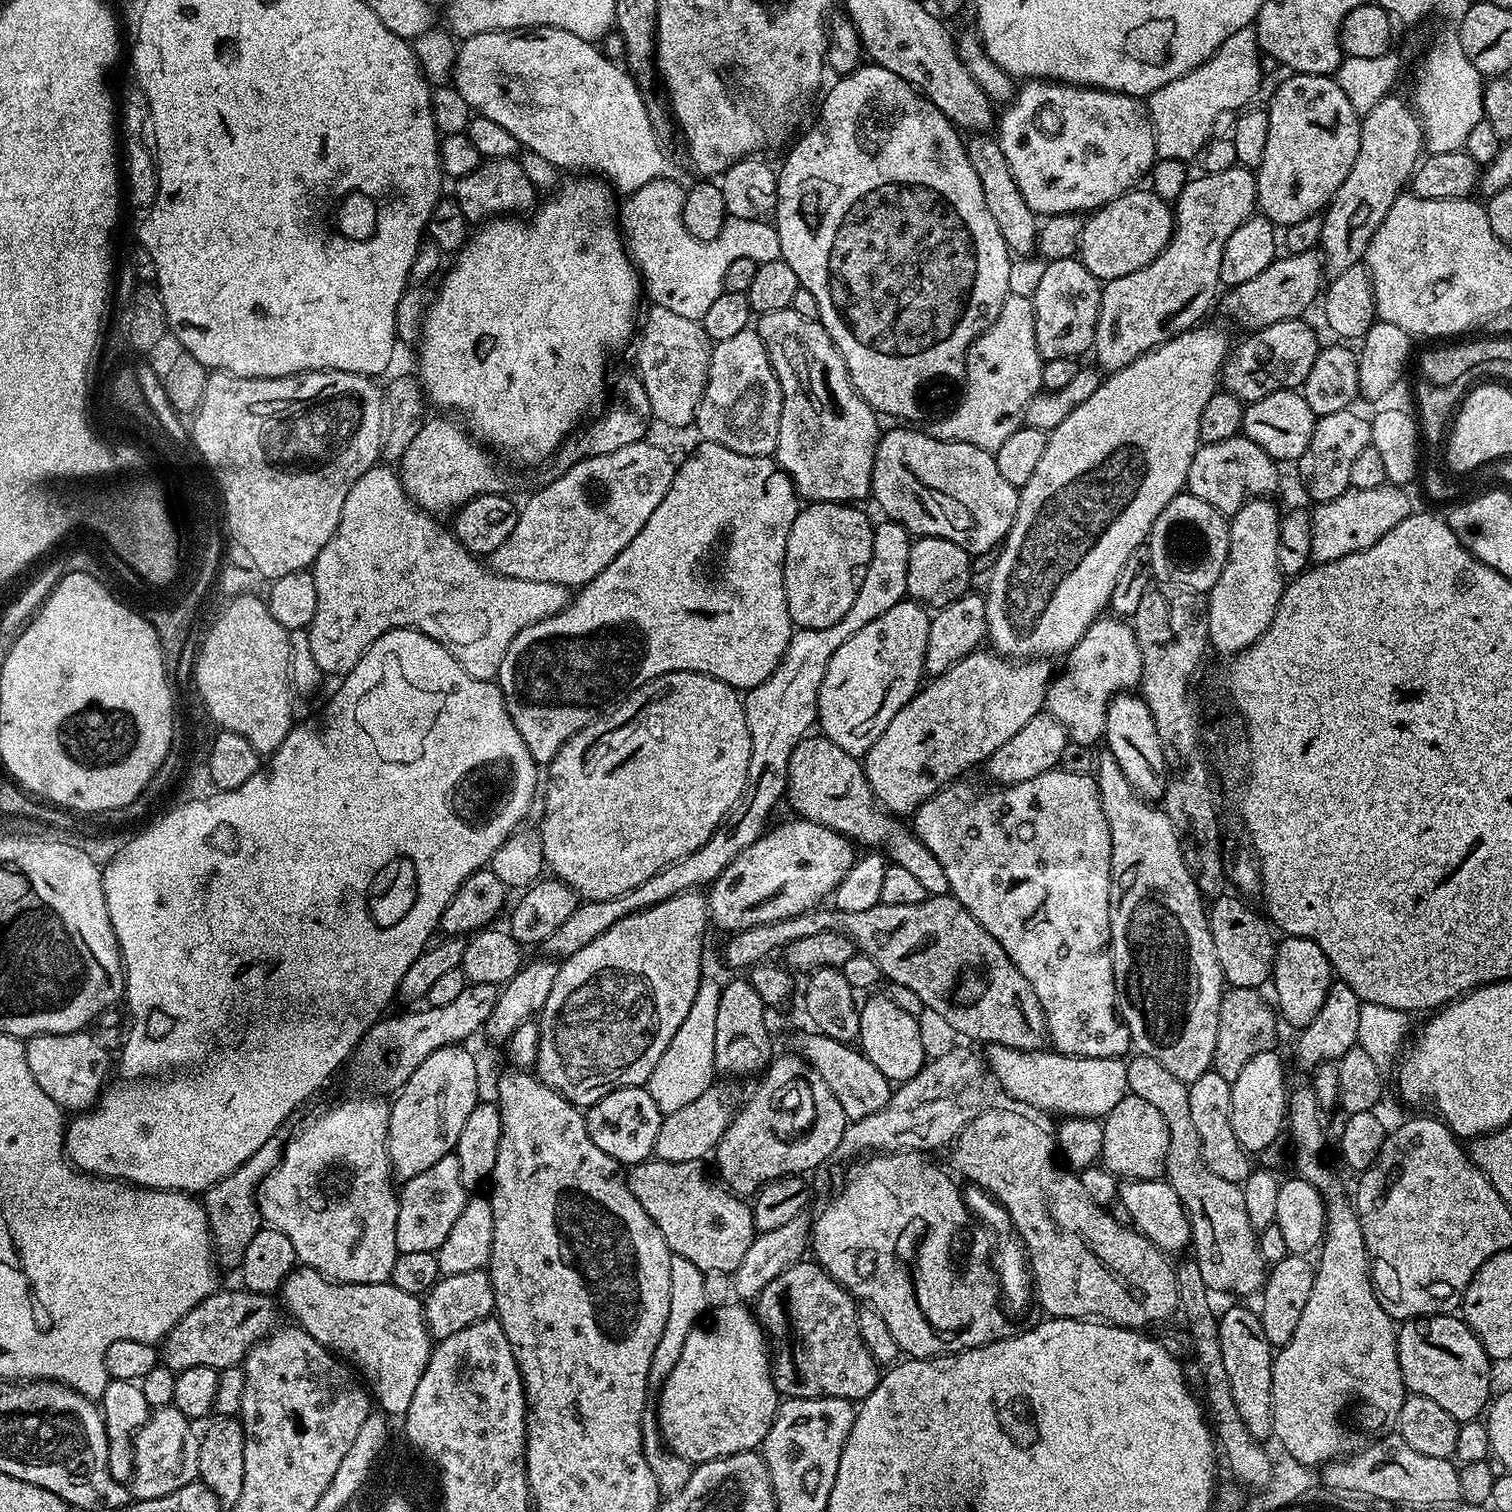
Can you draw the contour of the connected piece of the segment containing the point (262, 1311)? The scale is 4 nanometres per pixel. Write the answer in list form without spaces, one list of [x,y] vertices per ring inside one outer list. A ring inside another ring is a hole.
[[[237,1288],[212,1292],[169,1330],[162,1341],[163,1367],[175,1373],[190,1370],[190,1366],[210,1366],[217,1370],[235,1368],[259,1340],[277,1327],[278,1304],[271,1295]]]

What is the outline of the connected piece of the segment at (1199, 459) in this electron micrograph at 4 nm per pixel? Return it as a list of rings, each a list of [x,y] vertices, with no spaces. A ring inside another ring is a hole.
[[[1237,434],[1226,438],[1226,442],[1200,444],[1190,462],[1186,491],[1210,502],[1225,518],[1230,518],[1244,505],[1245,500],[1268,498],[1280,484],[1277,461],[1251,441],[1246,435]]]

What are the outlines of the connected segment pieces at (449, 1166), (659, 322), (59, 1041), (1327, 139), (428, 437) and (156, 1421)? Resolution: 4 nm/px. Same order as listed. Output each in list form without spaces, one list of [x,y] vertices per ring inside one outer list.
[[[455,1154],[438,1158],[430,1170],[422,1170],[422,1174],[414,1174],[414,1178],[403,1181],[398,1192],[397,1253],[437,1252],[442,1242],[446,1242],[446,1234],[450,1234],[458,1214],[462,1214],[462,1206],[466,1206],[469,1198],[470,1192],[462,1182],[462,1170],[458,1168]]]
[[[652,304],[649,309],[645,316],[643,313],[642,327],[639,329],[634,349],[636,348],[636,364],[640,367],[638,375],[646,390],[646,398],[650,398],[652,419],[657,425],[665,424],[668,428],[684,428],[687,424],[689,427],[696,419],[700,399],[708,386],[708,371],[714,342],[706,334],[701,321],[681,318],[679,314],[674,314],[657,304]]]
[[[91,1031],[70,1034],[38,1034],[27,1037],[26,1066],[34,1074],[34,1082],[42,1086],[45,1094],[50,1094],[62,1110],[80,1114],[91,1109],[100,1098],[101,1091],[114,1068],[110,1052],[95,1041]]]
[[[1303,74],[1289,75],[1289,80],[1284,80],[1276,88],[1276,93],[1272,96],[1272,101],[1266,104],[1268,121],[1270,122],[1270,134],[1266,134],[1266,154],[1262,154],[1260,167],[1255,169],[1256,173],[1256,207],[1259,215],[1265,216],[1277,226],[1287,226],[1294,222],[1302,222],[1302,218],[1323,213],[1328,204],[1332,201],[1332,196],[1346,182],[1346,174],[1350,174],[1350,166],[1354,166],[1354,158],[1358,158],[1358,142],[1360,141],[1361,116],[1350,106],[1350,98],[1342,94],[1342,90],[1336,85],[1332,76],[1305,76]]]
[[[440,416],[425,419],[418,434],[414,434],[414,442],[406,446],[398,461],[398,475],[405,494],[421,512],[436,518],[443,517],[443,512],[455,513],[476,496],[507,493],[512,484],[511,478],[496,465],[497,457],[461,425],[460,428],[454,421]]]
[[[158,1408],[134,1433],[135,1471],[130,1479],[130,1492],[137,1500],[162,1498],[174,1494],[187,1484],[197,1483],[198,1450],[200,1441],[197,1433],[192,1433],[193,1421],[187,1420],[177,1408]]]

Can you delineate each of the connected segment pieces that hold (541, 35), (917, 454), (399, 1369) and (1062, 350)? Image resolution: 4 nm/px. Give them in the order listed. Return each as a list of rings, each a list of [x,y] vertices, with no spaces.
[[[529,28],[514,32],[487,32],[486,34],[471,36],[470,39],[463,41],[459,45],[456,53],[454,86],[462,94],[462,98],[466,98],[466,102],[472,107],[473,113],[491,118],[492,121],[498,122],[498,126],[510,130],[510,134],[514,134],[514,138],[521,146],[529,152],[538,154],[546,162],[553,164],[557,170],[569,168],[572,171],[569,173],[572,174],[595,174],[597,177],[607,181],[617,193],[631,194],[642,186],[646,186],[646,182],[659,180],[665,175],[664,152],[660,149],[660,144],[662,144],[661,137],[656,135],[654,126],[650,122],[646,99],[644,100],[643,94],[640,93],[639,86],[632,81],[634,79],[633,73],[623,67],[620,69],[612,60],[615,59],[605,55],[593,41],[586,38],[578,38],[578,34],[570,34],[570,30]]]
[[[916,426],[892,428],[881,435],[876,447],[874,470],[872,471],[871,499],[889,520],[895,520],[913,537],[933,536],[946,538],[962,546],[969,554],[988,552],[992,547],[1003,545],[1010,526],[1018,514],[1020,494],[1010,486],[1002,474],[998,474],[998,462],[993,453],[966,442],[939,440],[927,431],[919,432]]]
[[[297,1266],[280,1285],[282,1308],[322,1347],[347,1362],[359,1375],[381,1413],[403,1417],[410,1406],[414,1386],[426,1370],[434,1341],[424,1321],[419,1296],[411,1296],[387,1284],[345,1284],[326,1278],[317,1268]]]
[[[1062,258],[1050,260],[1043,265],[1040,277],[1036,280],[1036,292],[1031,293],[1034,306],[1034,338],[1038,342],[1038,350],[1043,360],[1054,358],[1083,357],[1083,352],[1093,347],[1096,342],[1096,323],[1100,313],[1101,281],[1096,279],[1079,258]]]

